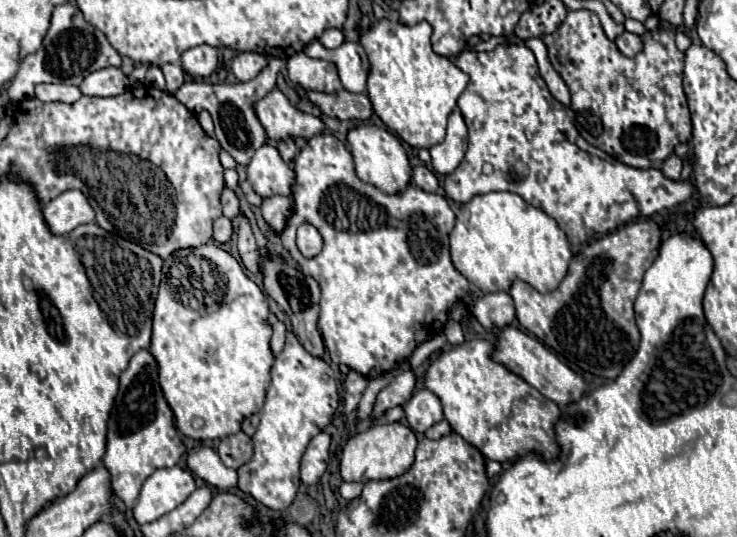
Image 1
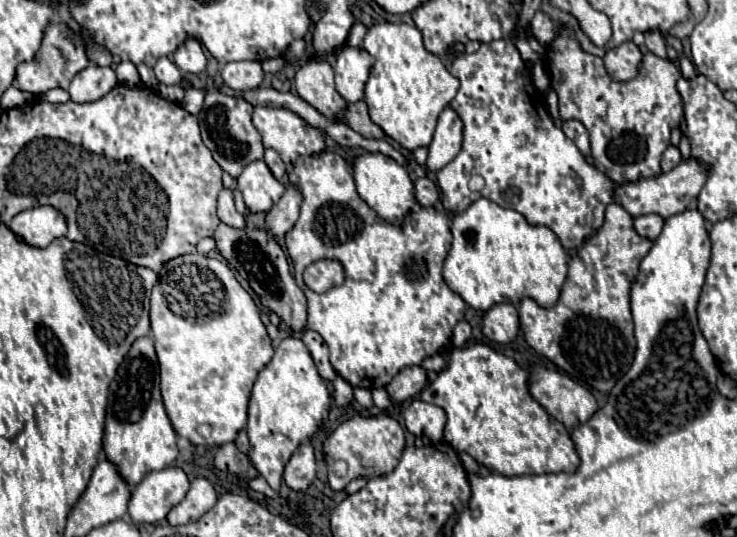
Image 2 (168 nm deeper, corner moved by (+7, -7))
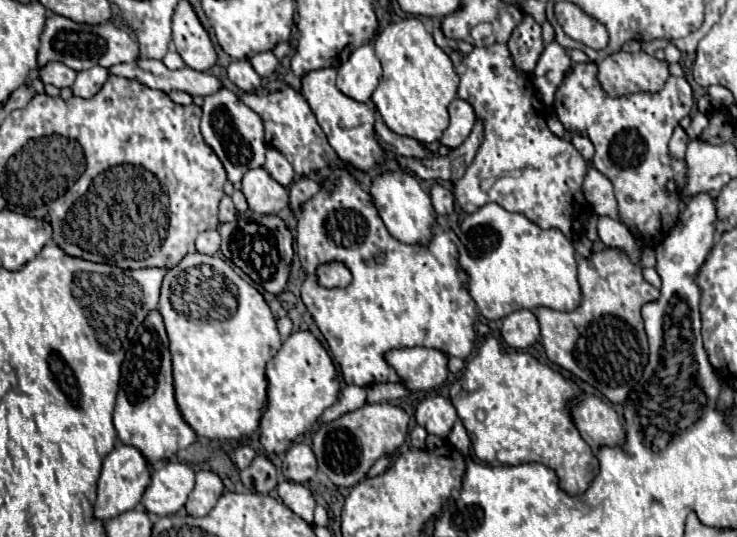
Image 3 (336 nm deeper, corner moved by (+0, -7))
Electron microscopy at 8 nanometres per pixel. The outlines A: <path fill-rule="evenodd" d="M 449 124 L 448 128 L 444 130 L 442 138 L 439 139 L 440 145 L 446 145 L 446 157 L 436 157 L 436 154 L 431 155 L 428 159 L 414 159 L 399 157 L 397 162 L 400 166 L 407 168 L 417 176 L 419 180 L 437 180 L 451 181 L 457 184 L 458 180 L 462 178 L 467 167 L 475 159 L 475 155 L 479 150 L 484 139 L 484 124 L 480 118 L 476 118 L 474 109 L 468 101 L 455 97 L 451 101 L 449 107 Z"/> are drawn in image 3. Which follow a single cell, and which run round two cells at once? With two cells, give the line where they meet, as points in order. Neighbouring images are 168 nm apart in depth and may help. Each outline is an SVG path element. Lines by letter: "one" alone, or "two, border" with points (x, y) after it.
A: two, border (477, 118), (473, 122), (467, 137), (459, 145), (448, 150)

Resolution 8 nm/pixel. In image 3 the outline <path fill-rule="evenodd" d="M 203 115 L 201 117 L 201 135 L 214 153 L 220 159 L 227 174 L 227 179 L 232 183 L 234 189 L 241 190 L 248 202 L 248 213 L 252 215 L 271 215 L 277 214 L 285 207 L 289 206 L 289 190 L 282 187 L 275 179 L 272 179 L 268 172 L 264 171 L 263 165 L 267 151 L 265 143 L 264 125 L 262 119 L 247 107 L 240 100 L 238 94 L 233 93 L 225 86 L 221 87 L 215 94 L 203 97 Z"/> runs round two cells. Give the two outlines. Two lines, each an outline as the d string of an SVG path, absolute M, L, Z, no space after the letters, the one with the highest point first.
M225 86L215 94L203 97L201 135L220 159L227 179L234 189L241 190L241 181L250 169L263 168L267 151L262 119L240 100L238 94Z
M264 168L247 171L241 181L241 191L252 215L277 214L289 206L289 190L272 179Z

